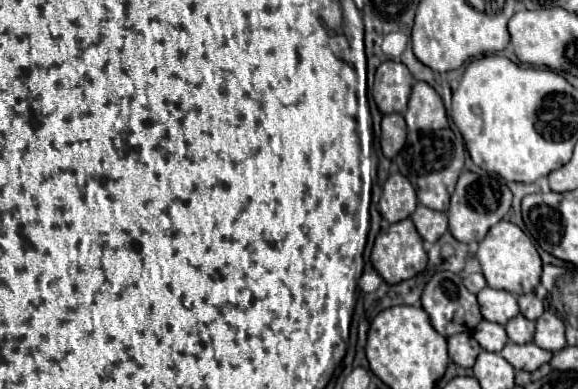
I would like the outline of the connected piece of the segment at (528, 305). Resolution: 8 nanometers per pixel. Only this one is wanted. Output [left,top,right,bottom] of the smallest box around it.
[519,293,543,321]

